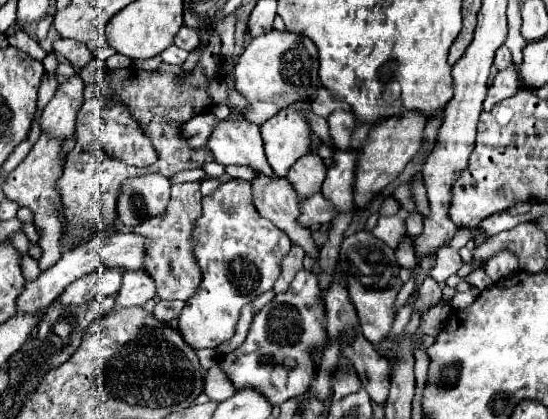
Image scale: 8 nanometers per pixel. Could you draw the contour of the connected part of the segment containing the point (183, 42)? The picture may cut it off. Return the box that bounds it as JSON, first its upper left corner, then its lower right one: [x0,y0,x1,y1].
[174,26,200,52]

